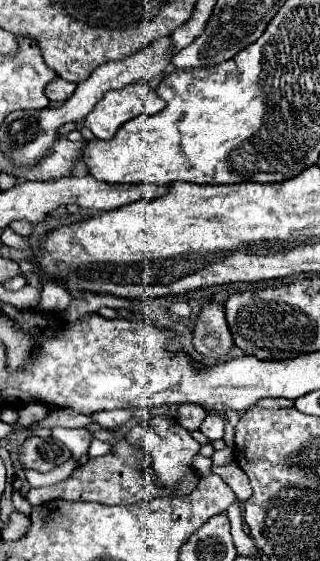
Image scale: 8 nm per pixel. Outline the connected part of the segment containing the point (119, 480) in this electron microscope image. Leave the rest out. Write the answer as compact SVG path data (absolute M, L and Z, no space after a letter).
M121 440L107 456L89 460L86 464L78 466L65 482L59 482L55 486L47 486L47 488L31 488L27 494L27 500L35 506L41 506L41 504L55 500L55 498L85 500L85 502L99 502L99 504L107 504L107 506L117 506L117 504L145 502L145 500L151 500L155 496L184 496L189 494L199 482L199 474L193 470L193 474L187 474L187 478L181 480L177 492L171 494L171 492L157 486L156 476L151 468L152 460L144 450L133 448Z

